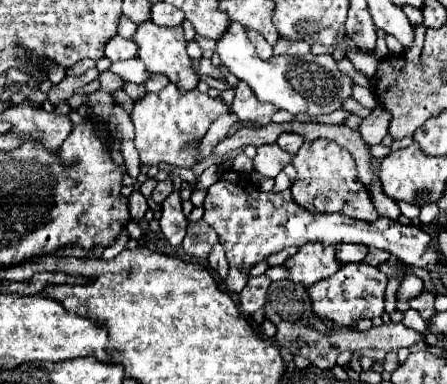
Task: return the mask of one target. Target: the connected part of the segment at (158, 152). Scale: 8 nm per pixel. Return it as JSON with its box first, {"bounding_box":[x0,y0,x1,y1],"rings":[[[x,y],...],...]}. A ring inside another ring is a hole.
{"bounding_box":[133,83,229,167],"rings":[[[171,83],[159,93],[147,93],[141,101],[133,107],[133,123],[135,123],[135,147],[141,157],[141,165],[159,165],[169,163],[177,167],[193,167],[197,159],[197,151],[189,149],[187,143],[201,139],[209,125],[223,113],[227,113],[229,107],[217,97],[209,97],[207,93],[201,93],[199,89],[179,93],[179,89]]]}

